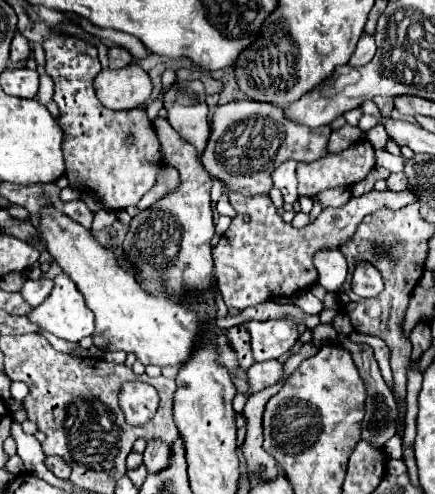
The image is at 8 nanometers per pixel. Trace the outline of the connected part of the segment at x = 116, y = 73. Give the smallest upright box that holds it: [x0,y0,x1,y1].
[94,62,152,110]

